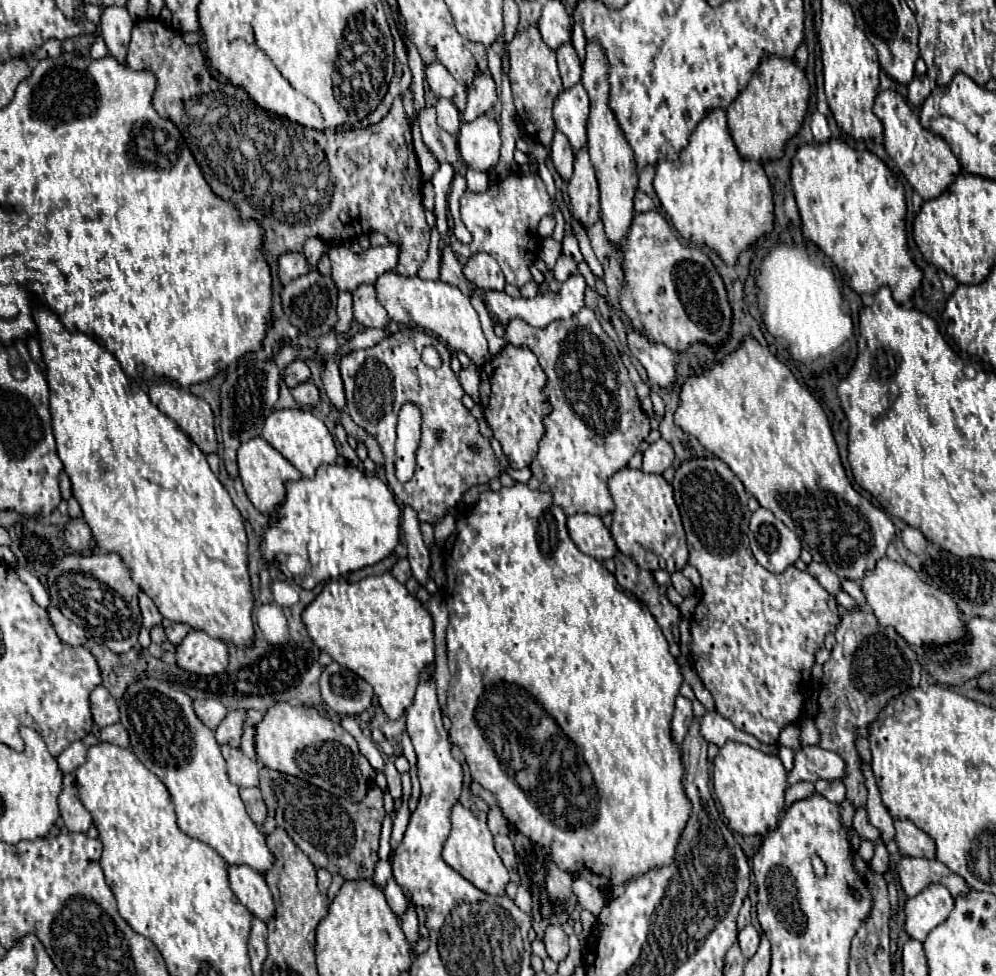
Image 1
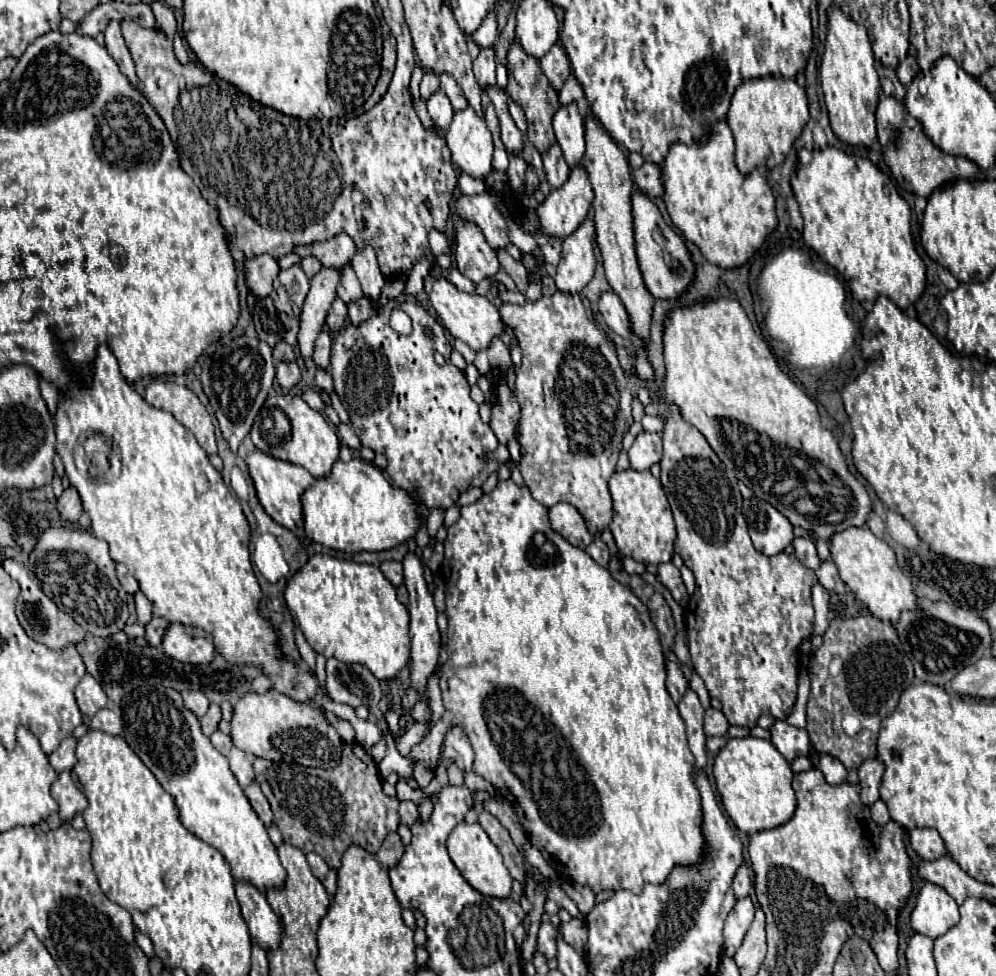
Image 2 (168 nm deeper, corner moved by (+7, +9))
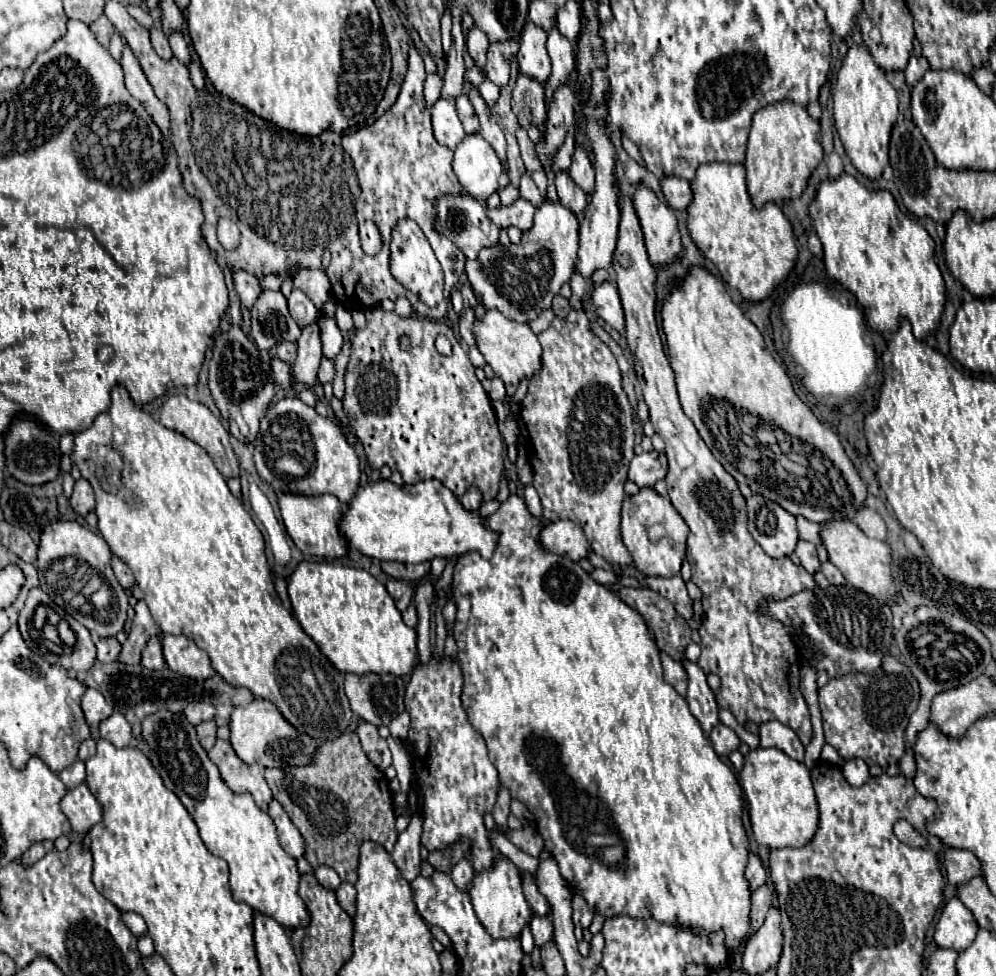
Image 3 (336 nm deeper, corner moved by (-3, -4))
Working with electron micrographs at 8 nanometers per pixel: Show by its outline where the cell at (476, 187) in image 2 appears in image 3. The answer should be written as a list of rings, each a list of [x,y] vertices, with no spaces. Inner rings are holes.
[[[519,197],[513,205],[509,205],[509,207],[497,207],[497,209],[493,209],[493,213],[489,211],[489,215],[491,215],[491,221],[495,223],[495,219],[497,219],[497,227],[509,227],[509,225],[513,225],[513,227],[517,227],[517,229],[521,229],[521,231],[527,231],[531,225],[533,225],[533,213],[535,213],[535,207],[533,207],[533,203],[531,201],[527,201],[527,199],[523,199],[523,197]]]

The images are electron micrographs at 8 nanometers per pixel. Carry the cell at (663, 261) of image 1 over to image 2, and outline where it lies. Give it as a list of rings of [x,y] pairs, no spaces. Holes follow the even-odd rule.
[[[635,192],[631,196],[631,202],[633,202],[633,224],[635,224],[635,250],[645,288],[655,300],[677,300],[697,278],[695,262],[683,238],[671,226],[667,226],[659,208],[645,194]]]

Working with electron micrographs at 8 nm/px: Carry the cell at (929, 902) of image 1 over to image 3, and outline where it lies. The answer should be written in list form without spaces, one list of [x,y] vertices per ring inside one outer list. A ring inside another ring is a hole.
[[[953,897],[943,907],[933,937],[939,947],[963,951],[973,943],[977,929],[979,929],[979,925],[977,925],[973,913],[957,897]]]

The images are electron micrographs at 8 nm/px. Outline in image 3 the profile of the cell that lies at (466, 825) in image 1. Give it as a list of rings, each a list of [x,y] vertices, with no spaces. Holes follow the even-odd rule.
[[[499,859],[495,867],[473,877],[469,889],[477,919],[493,939],[519,939],[525,925],[531,923],[531,909],[521,887],[521,873],[509,859]]]

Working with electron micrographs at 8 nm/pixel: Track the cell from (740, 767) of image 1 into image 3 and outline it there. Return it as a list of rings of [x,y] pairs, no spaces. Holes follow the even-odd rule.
[[[757,747],[745,757],[741,785],[749,803],[749,819],[759,845],[769,849],[805,847],[819,825],[819,807],[809,769],[781,749]]]

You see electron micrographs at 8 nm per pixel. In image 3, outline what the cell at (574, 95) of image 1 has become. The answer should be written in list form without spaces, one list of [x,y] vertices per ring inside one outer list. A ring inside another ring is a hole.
[[[577,147],[573,153],[573,163],[569,167],[569,177],[585,191],[593,193],[595,189],[595,169],[591,167],[591,159],[583,147]]]

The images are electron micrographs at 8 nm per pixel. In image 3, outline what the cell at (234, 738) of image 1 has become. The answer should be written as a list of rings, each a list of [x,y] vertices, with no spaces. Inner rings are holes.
[[[203,721],[203,723],[199,723],[199,725],[195,727],[195,731],[197,731],[197,737],[199,737],[201,747],[203,747],[205,751],[209,751],[209,749],[213,747],[215,739],[217,739],[217,735],[215,735],[217,725],[215,725],[213,721]]]

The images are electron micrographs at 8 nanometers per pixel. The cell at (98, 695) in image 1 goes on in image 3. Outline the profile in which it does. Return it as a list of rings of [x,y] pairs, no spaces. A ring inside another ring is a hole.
[[[87,687],[87,691],[81,697],[81,709],[83,709],[85,719],[93,731],[97,731],[99,723],[113,713],[113,707],[103,699],[103,695],[91,687]]]

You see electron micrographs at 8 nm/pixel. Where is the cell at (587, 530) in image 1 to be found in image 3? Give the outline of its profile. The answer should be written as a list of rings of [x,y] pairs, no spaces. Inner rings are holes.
[[[555,521],[541,529],[539,545],[555,555],[563,555],[571,561],[579,561],[587,557],[589,543],[583,535],[583,529],[573,521]]]

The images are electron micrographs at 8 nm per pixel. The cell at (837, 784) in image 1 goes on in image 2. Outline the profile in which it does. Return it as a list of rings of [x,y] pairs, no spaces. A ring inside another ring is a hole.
[[[827,754],[819,756],[819,762],[815,764],[815,768],[821,770],[821,774],[829,784],[843,784],[847,778],[845,766],[841,766],[841,762],[837,762],[833,756],[827,756]]]

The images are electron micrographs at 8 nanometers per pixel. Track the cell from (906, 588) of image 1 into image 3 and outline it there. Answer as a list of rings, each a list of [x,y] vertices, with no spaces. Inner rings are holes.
[[[833,519],[823,523],[819,537],[821,537],[821,545],[829,553],[829,561],[837,565],[837,569],[843,573],[849,585],[859,587],[869,595],[875,595],[883,603],[891,603],[895,595],[895,583],[891,583],[891,549],[883,541],[867,537],[849,519]]]

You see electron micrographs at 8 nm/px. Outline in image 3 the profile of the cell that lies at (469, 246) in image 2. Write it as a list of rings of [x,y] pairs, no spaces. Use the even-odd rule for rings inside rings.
[[[467,193],[441,195],[435,199],[435,229],[441,235],[449,237],[469,259],[475,259],[481,247],[491,247],[499,243],[499,227],[489,221],[485,207]]]

